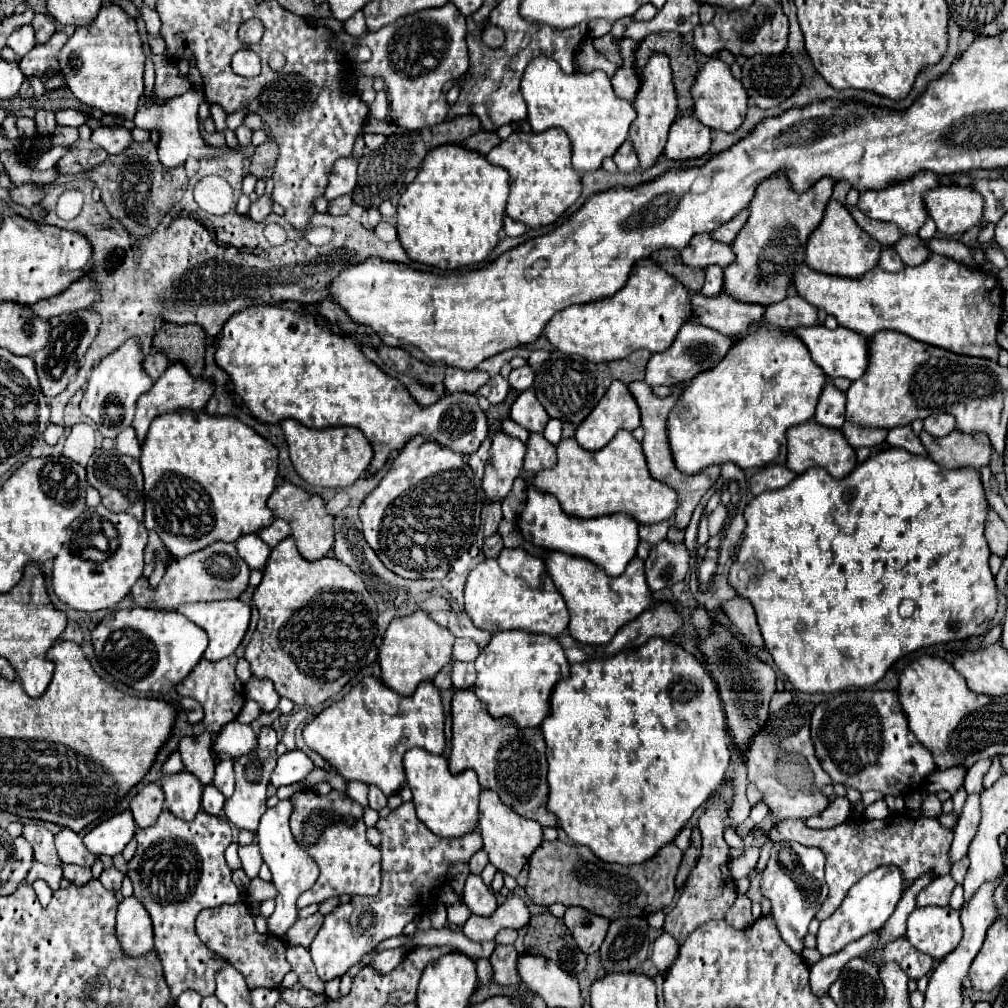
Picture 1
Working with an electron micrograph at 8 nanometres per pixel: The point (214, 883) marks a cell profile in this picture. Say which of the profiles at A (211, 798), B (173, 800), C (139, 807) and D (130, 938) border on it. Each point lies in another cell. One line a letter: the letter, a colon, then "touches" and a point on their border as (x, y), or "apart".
A: touches (209, 813)
B: touches (182, 819)
C: touches (155, 822)
D: touches (149, 917)

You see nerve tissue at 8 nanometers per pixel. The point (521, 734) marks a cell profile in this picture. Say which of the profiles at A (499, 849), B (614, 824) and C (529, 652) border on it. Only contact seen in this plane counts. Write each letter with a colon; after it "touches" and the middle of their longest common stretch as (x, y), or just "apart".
A: touches (511, 808)
B: touches (547, 778)
C: touches (501, 716)

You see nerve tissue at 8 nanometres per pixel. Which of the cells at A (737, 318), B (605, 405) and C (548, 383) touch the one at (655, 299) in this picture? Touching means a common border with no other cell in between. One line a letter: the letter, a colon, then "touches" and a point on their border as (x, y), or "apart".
A: touches (689, 306)
B: apart
C: touches (602, 361)

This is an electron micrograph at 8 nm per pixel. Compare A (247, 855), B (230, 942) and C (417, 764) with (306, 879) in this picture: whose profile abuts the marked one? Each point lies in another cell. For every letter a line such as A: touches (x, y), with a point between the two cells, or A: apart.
A: touches (259, 849)
B: touches (276, 935)
C: apart

